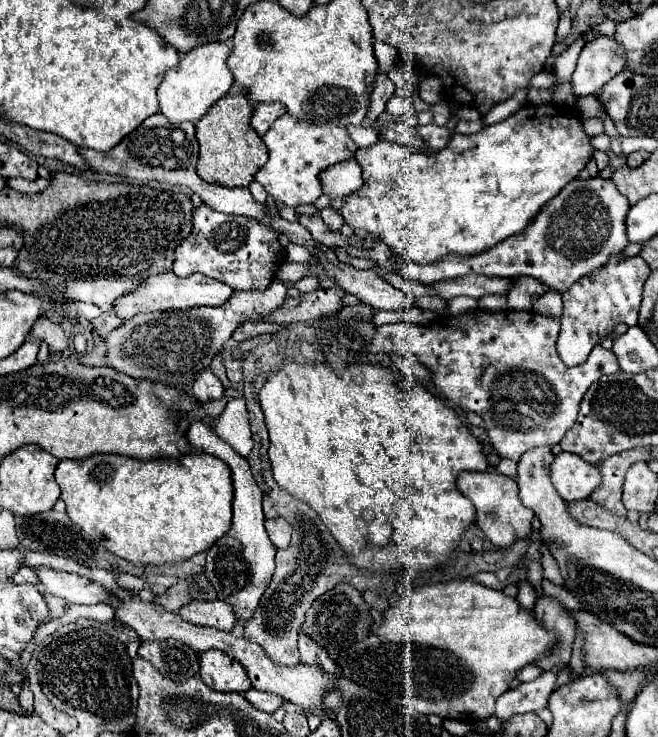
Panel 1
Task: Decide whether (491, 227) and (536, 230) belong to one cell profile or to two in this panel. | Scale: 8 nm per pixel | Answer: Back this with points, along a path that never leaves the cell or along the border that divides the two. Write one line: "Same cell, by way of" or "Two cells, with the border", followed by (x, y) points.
Two cells, with the border (445, 256), (448, 254), (480, 254), (480, 252), (493, 248), (502, 240), (518, 234), (532, 220), (535, 220), (544, 204), (552, 201), (566, 185)

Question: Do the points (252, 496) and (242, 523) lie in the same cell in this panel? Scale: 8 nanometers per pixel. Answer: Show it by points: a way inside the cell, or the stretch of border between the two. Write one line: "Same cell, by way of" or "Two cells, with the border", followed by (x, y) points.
Same cell, by way of (251, 510)

